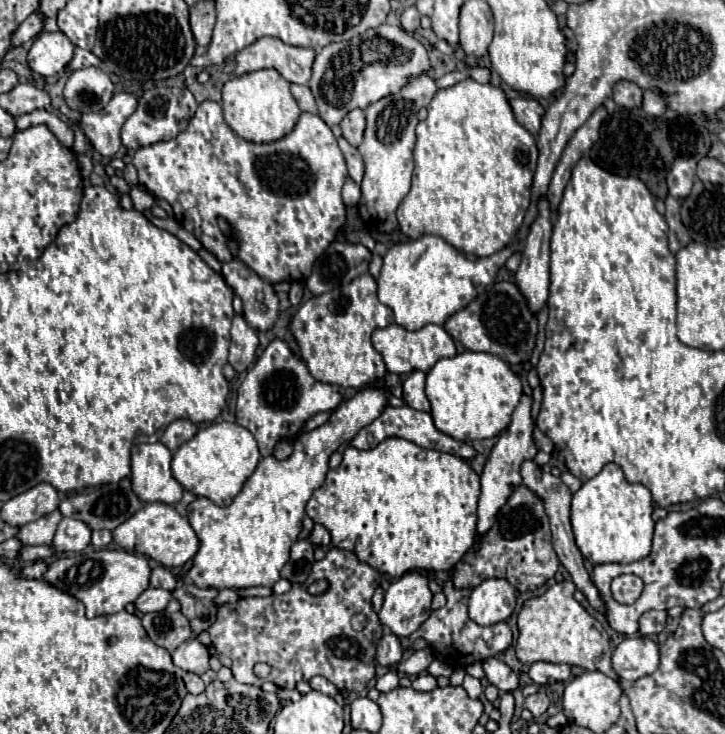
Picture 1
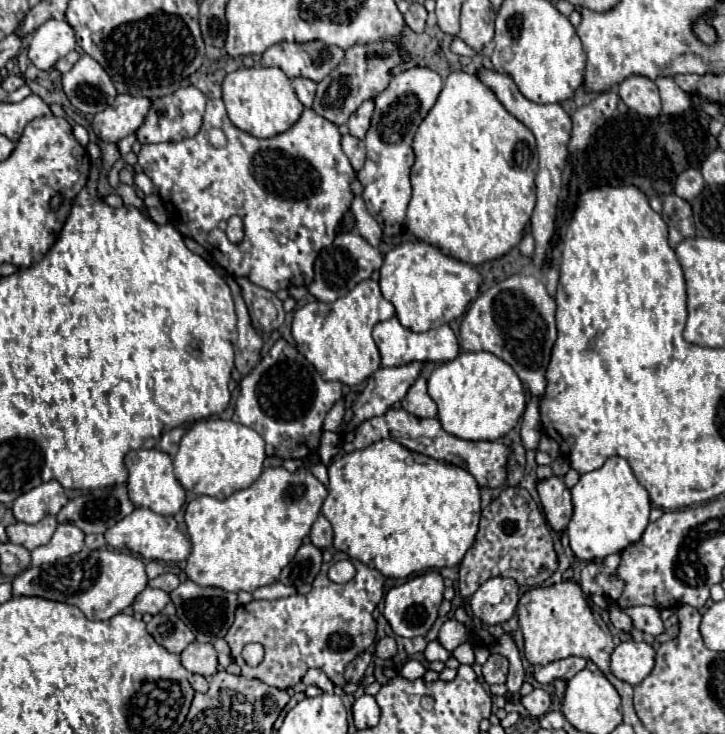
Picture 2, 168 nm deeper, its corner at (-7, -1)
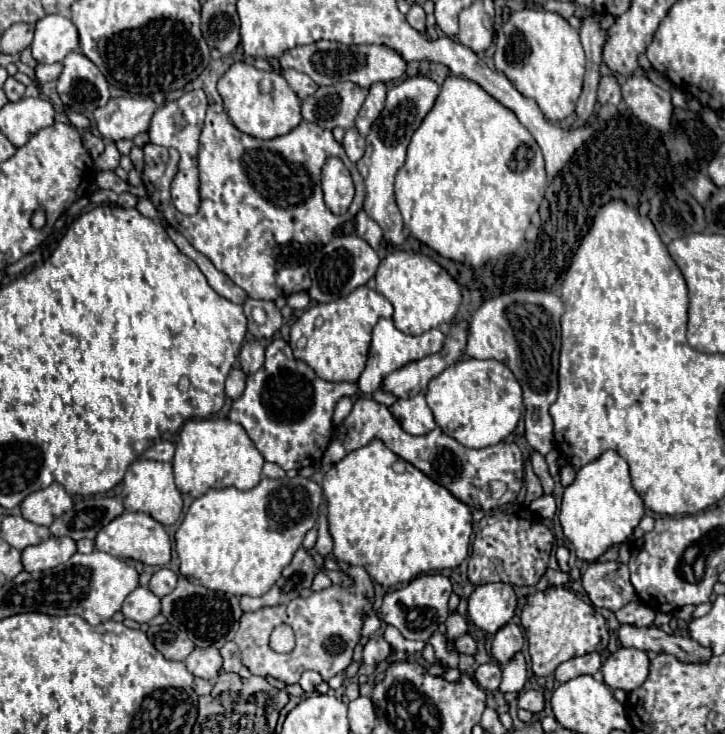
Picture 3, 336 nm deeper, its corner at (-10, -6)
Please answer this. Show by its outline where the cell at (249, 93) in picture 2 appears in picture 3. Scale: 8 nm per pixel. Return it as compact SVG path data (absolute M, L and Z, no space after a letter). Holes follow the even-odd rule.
M235 62L219 80L217 84L219 94L223 98L225 110L231 118L231 122L245 134L259 138L259 140L271 140L277 136L283 136L291 132L303 118L301 118L301 100L295 96L287 80L281 72L265 72L257 70L251 64Z

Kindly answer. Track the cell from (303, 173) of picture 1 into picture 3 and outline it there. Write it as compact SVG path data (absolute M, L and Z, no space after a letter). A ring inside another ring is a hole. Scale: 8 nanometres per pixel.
M211 104L199 140L197 168L201 206L195 216L181 214L171 202L171 182L179 172L179 152L155 144L147 144L143 152L143 184L149 200L171 228L189 242L193 240L193 248L205 254L217 270L225 272L251 298L275 300L307 290L311 278L305 264L297 258L299 246L309 242L327 244L335 228L355 218L363 208L365 185L357 166L347 160L343 146L333 138L331 130L313 122L301 122L285 136L259 140L239 132L221 104ZM333 156L349 168L355 186L353 202L343 216L333 214L325 206L321 190L321 168Z

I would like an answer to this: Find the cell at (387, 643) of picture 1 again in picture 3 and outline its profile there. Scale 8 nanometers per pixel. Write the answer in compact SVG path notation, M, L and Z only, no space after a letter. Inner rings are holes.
M373 636L365 648L363 648L363 662L365 664L375 664L375 662L381 662L385 658L389 658L391 654L391 646L385 642L383 636Z

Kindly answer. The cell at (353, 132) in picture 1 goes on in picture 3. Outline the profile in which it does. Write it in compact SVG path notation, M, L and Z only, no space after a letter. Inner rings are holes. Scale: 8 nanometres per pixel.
M373 84L373 86L369 88L369 96L367 96L365 104L361 106L359 116L357 116L357 120L355 120L355 128L359 130L361 136L367 136L367 134L369 134L371 124L375 122L375 118L377 118L379 112L383 110L385 94L387 94L385 84Z

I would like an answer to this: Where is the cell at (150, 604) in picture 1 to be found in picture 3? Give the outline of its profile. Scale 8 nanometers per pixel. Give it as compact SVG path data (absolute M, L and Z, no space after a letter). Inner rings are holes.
M139 586L127 596L121 612L125 614L125 618L131 618L139 624L151 622L151 618L161 614L161 598L155 596L149 588Z

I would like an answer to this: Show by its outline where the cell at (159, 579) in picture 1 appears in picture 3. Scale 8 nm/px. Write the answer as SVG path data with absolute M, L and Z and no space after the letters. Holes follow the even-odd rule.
M161 568L159 572L155 572L149 582L151 592L155 592L159 598L171 594L175 590L175 586L177 586L177 574L169 568Z

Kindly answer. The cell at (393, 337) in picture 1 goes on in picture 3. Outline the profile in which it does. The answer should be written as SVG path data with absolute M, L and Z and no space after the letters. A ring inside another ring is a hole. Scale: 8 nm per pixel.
M381 318L375 328L373 328L373 340L371 340L371 350L369 350L369 362L357 382L359 390L363 394L373 394L375 390L379 390L381 386L381 380L391 374L393 370L399 370L401 366L413 362L413 360L421 360L425 356L431 356L431 354L437 354L445 344L445 334L439 330L439 328L433 328L421 336L409 336L409 334L403 334L401 330L395 328L393 320L389 318Z

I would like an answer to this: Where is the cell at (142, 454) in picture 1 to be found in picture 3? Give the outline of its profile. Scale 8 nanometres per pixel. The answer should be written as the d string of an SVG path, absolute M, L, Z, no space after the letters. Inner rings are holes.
M145 458L131 462L123 478L123 504L127 512L147 512L165 526L175 524L183 510L183 498L173 482L173 466Z

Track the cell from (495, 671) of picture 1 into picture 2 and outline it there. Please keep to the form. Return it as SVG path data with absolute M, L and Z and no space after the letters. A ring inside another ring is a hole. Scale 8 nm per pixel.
M490 655L488 661L482 665L482 675L484 675L484 681L488 685L494 685L494 683L506 683L506 675L508 675L508 661L500 655Z

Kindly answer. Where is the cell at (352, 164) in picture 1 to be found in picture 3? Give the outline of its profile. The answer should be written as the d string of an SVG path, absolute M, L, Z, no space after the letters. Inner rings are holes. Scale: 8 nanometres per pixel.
M349 128L343 138L343 148L351 162L359 162L365 152L365 138L359 136L359 132L355 132L355 128Z

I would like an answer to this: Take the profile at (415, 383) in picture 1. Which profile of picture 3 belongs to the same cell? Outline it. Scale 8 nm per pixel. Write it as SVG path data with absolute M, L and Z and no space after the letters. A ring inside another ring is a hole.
M421 392L417 396L413 396L413 398L397 400L391 406L391 412L399 420L403 430L407 430L413 436L427 434L437 426L431 408L425 402L425 394L421 394Z

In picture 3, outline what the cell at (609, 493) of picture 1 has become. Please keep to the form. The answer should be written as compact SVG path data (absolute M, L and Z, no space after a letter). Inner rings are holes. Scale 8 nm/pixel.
M611 450L577 472L575 482L565 488L559 512L563 534L573 544L577 558L587 562L597 562L611 546L629 542L643 516L645 504L631 484L629 466Z

